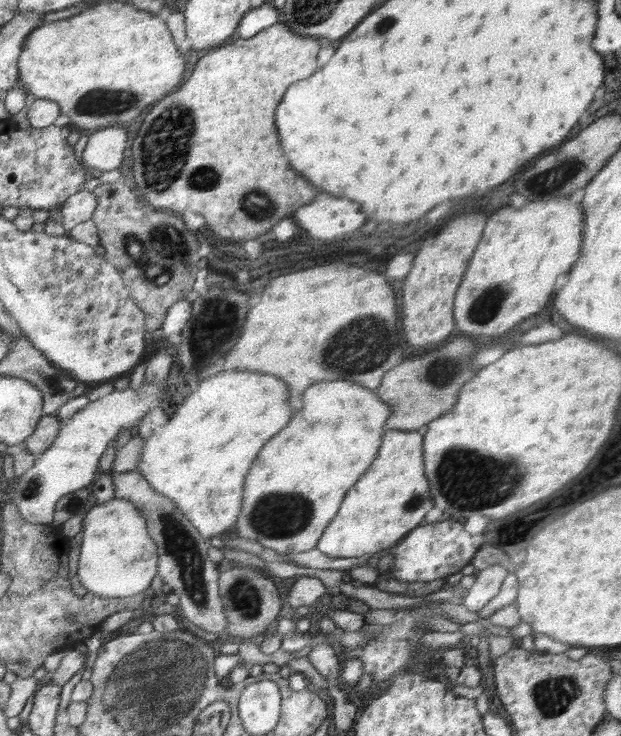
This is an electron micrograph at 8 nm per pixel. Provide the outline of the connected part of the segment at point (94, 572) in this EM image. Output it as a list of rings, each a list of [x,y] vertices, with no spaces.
[[[114,497],[102,505],[96,504],[84,519],[83,545],[79,562],[79,578],[96,595],[110,598],[136,596],[151,591],[152,582],[159,574],[159,544],[149,529],[148,517],[131,500]]]

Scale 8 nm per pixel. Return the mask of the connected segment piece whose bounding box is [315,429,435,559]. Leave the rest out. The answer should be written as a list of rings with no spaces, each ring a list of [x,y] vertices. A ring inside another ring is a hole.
[[[398,429],[386,430],[383,434],[384,446],[380,446],[380,458],[372,462],[372,470],[356,482],[356,490],[348,494],[348,502],[344,502],[344,510],[340,510],[340,518],[328,526],[328,534],[320,537],[320,544],[315,546],[320,553],[328,557],[350,558],[350,556],[373,555],[374,552],[386,550],[394,546],[400,538],[404,538],[410,530],[415,530],[428,511],[434,506],[435,499],[429,491],[428,477],[424,468],[423,431],[401,431]]]

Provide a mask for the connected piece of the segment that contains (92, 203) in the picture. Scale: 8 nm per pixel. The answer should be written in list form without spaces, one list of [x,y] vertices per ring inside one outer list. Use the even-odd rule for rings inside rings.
[[[84,190],[71,196],[68,202],[61,207],[64,218],[62,222],[67,230],[71,231],[79,224],[92,220],[98,205],[99,198],[95,191]]]

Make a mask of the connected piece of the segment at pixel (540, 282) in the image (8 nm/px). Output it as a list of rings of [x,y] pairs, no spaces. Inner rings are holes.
[[[572,195],[534,201],[522,208],[502,208],[490,216],[488,230],[483,230],[484,242],[479,242],[480,250],[475,250],[476,258],[471,258],[472,266],[468,266],[468,278],[464,278],[464,286],[459,286],[456,294],[454,314],[458,335],[468,334],[470,338],[476,334],[500,336],[548,304],[558,276],[568,274],[582,253],[586,214],[583,204],[571,203],[570,200]]]

